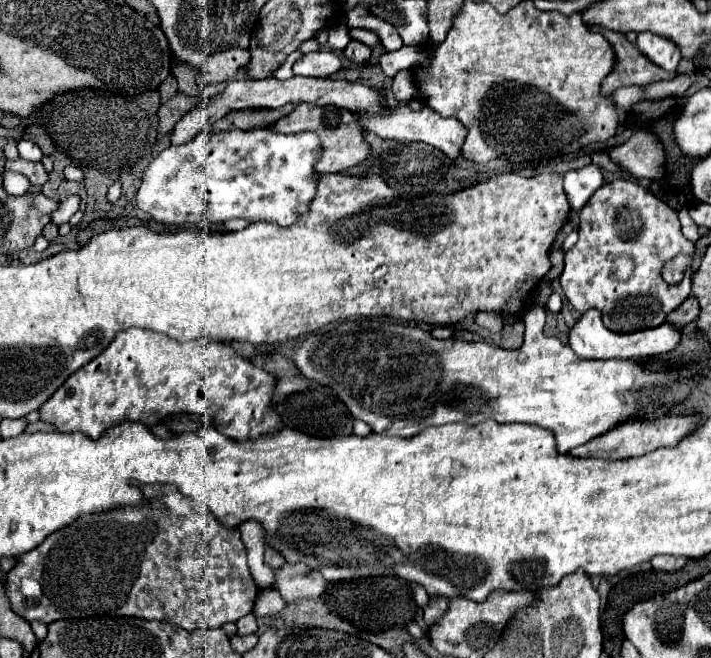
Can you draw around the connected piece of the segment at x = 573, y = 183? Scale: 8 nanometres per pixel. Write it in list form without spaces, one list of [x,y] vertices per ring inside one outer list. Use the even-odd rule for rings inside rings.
[[[586,165],[578,171],[564,173],[564,191],[570,207],[574,211],[580,211],[602,183],[602,171],[596,165]]]

